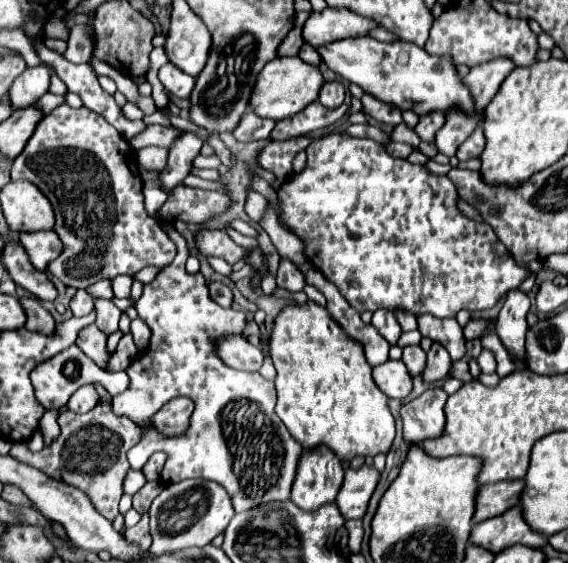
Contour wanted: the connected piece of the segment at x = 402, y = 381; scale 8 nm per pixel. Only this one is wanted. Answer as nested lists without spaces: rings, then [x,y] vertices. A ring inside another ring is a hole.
[[[385,361],[373,367],[373,379],[377,387],[391,399],[405,399],[413,389],[413,377],[407,373],[401,361]]]

